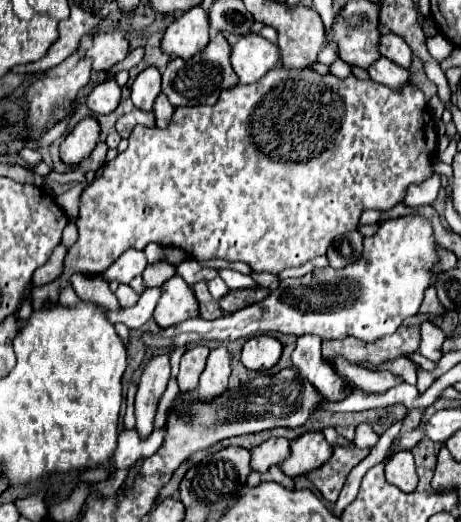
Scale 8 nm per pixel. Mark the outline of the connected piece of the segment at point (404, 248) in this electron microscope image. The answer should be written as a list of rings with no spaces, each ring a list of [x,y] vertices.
[[[421,214],[399,216],[383,222],[377,232],[363,240],[363,254],[343,270],[331,266],[313,270],[301,278],[281,280],[271,288],[269,296],[257,304],[251,304],[235,314],[221,316],[217,320],[191,318],[175,328],[165,328],[159,334],[143,334],[143,342],[157,348],[183,346],[201,340],[237,340],[255,334],[283,332],[283,334],[317,334],[325,338],[353,336],[363,342],[373,342],[381,336],[393,334],[401,322],[415,316],[425,290],[431,286],[433,266],[439,262],[435,252],[437,242],[431,222]]]

